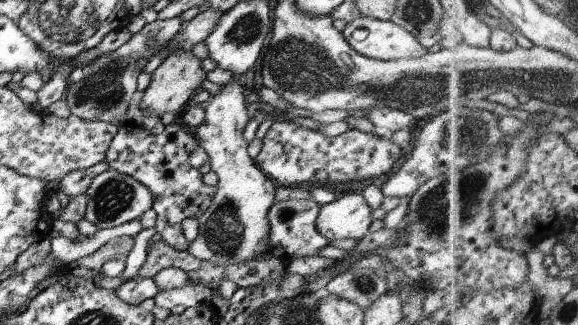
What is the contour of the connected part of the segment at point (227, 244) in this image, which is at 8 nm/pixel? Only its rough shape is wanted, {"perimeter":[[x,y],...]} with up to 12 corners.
{"perimeter":[[221,86],[192,130],[218,180],[185,251],[270,253],[277,185],[245,152],[246,91]]}

